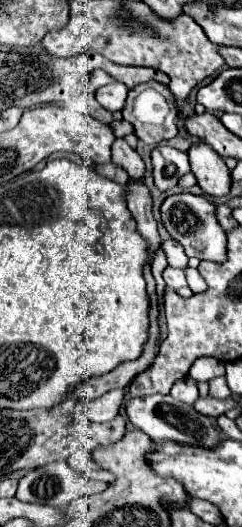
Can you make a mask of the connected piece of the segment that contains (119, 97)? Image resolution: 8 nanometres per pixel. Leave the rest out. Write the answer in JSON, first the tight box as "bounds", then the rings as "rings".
{"bounds":[95,81,129,111],"rings":[[[115,81],[115,83],[109,83],[105,87],[99,87],[97,93],[95,93],[95,99],[107,111],[121,111],[123,103],[125,103],[125,97],[127,97],[127,91],[129,89],[123,83]]]}

